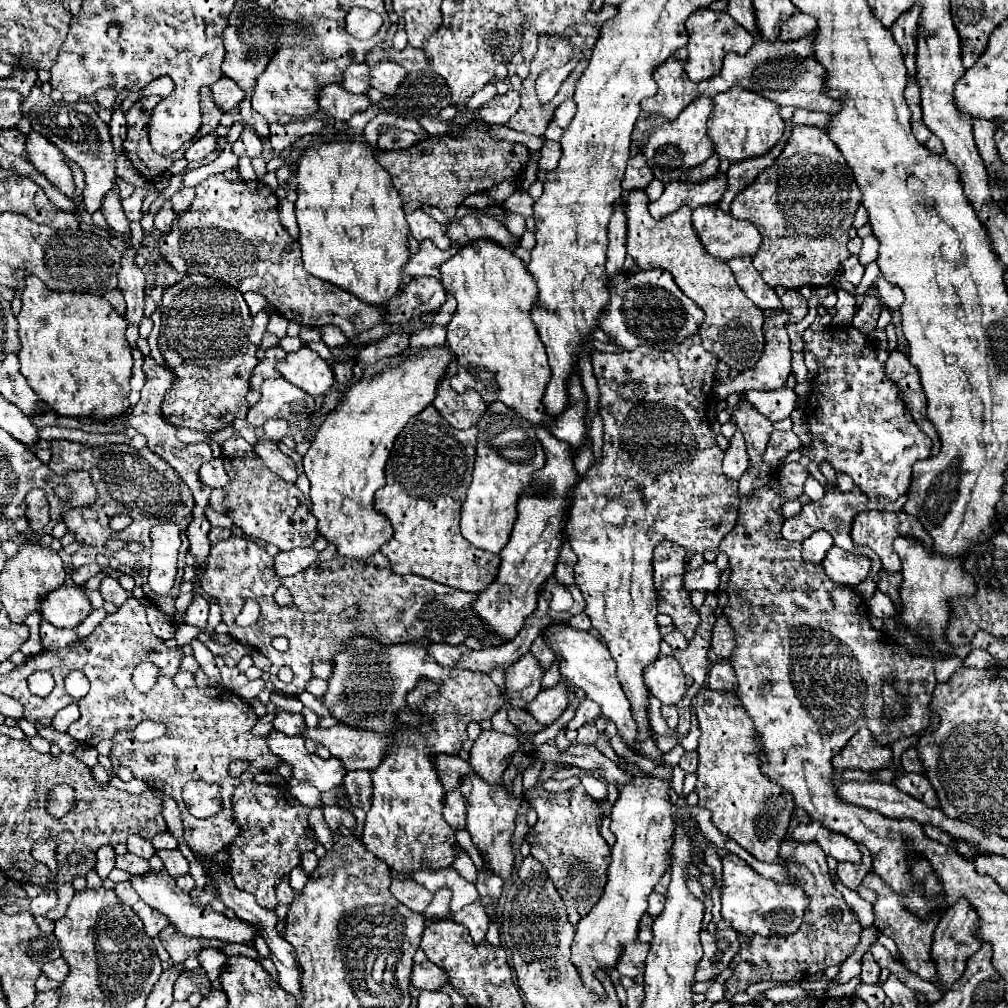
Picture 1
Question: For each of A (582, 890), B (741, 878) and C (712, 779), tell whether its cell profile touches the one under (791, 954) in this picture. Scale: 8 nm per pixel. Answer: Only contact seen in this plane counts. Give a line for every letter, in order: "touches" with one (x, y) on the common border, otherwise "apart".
A: apart
B: touches (791, 933)
C: touches (778, 850)

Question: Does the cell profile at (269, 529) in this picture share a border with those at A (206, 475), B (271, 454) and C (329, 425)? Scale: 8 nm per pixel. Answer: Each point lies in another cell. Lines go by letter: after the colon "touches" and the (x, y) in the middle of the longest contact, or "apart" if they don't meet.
A: touches (226, 475)
B: touches (270, 469)
C: touches (316, 521)

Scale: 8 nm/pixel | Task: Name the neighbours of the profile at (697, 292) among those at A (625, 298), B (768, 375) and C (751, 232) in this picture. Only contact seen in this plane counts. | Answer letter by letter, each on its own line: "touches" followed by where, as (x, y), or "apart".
A: touches (682, 292)
B: touches (761, 349)
C: touches (701, 243)

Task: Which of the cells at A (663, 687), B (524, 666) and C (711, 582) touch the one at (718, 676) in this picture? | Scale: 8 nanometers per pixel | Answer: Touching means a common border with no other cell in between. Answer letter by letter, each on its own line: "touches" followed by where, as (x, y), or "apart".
A: apart
B: apart
C: apart

